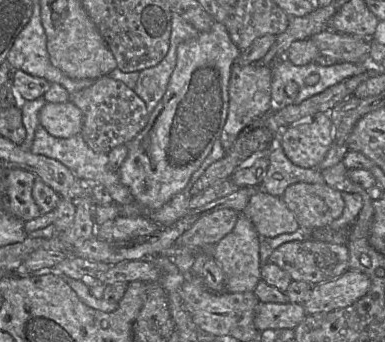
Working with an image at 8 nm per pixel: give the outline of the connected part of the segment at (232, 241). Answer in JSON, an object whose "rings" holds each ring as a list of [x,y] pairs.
{"rings":[[[240,214],[234,229],[210,248],[210,255],[214,257],[224,273],[225,291],[231,293],[242,293],[254,291],[261,280],[259,234],[252,222]]]}

